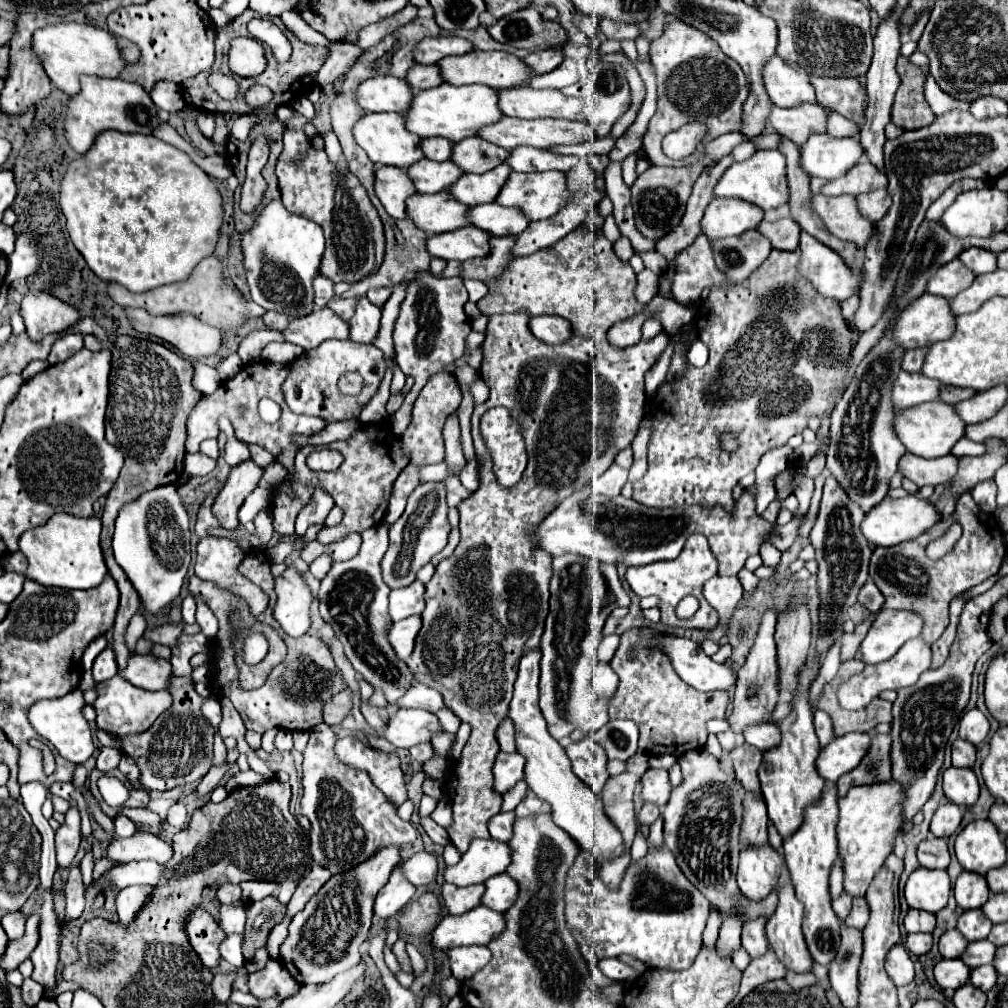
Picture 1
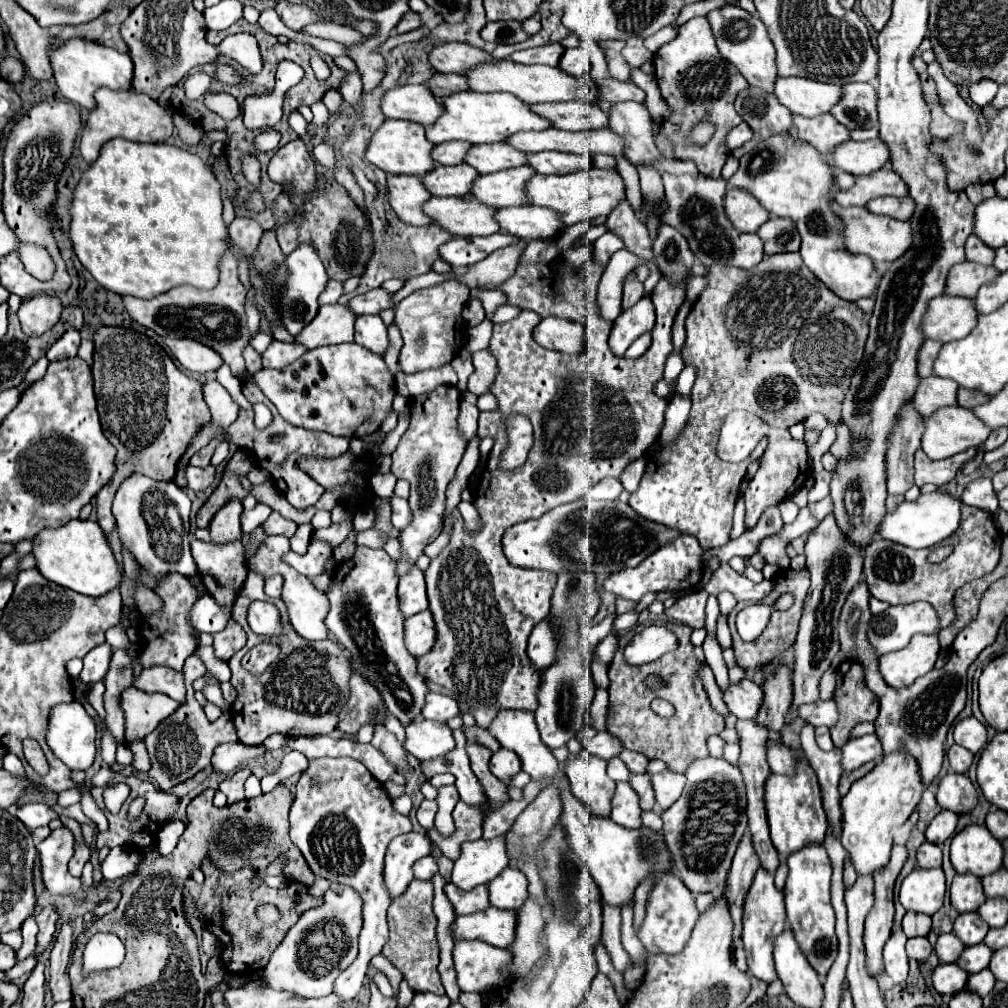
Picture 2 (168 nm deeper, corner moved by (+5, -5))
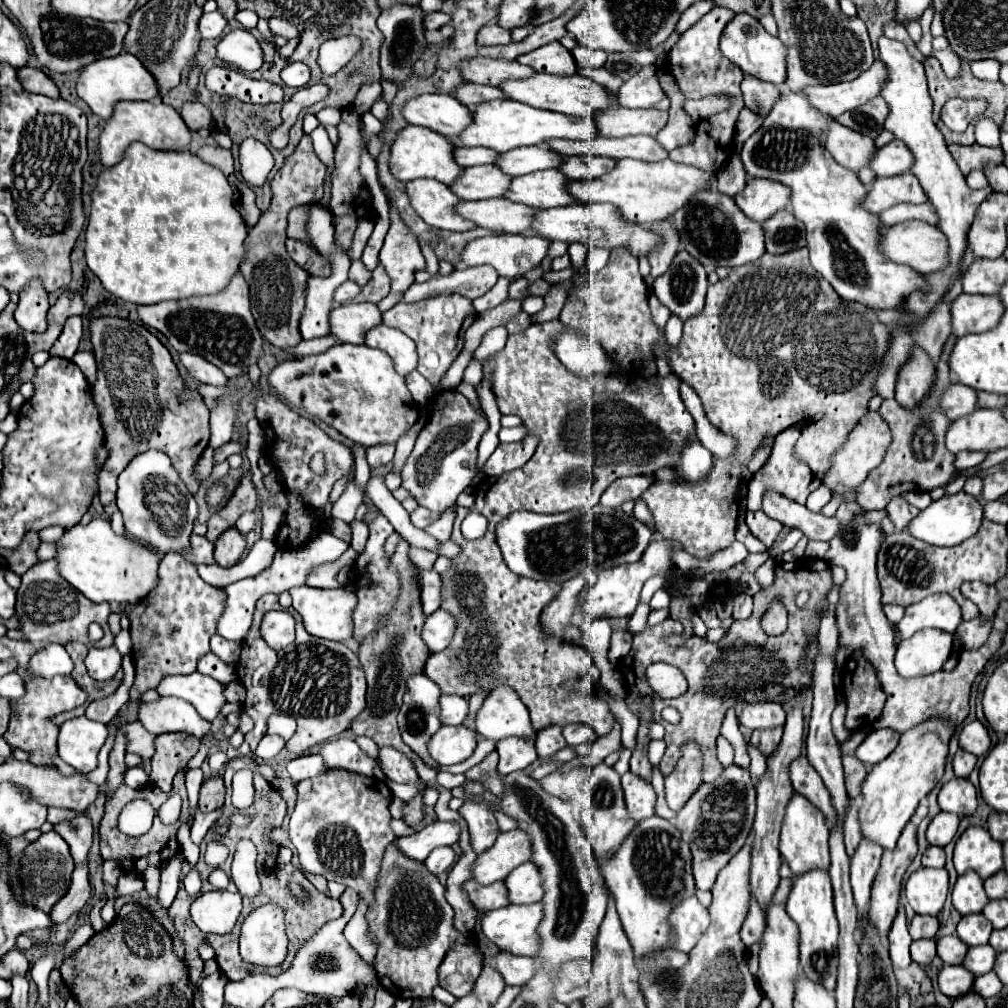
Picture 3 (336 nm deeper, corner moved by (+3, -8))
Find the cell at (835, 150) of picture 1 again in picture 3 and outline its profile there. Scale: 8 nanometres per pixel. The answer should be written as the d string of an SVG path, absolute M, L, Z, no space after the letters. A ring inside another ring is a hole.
M895 139L877 151L877 155L873 157L873 163L869 163L869 167L877 175L891 177L891 175L901 175L901 173L909 171L913 167L913 163L915 163L915 157L913 157L911 149L903 141Z

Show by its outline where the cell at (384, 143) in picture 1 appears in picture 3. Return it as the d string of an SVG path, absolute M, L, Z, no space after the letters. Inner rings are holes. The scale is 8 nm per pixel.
M407 125L397 135L397 139L395 139L393 147L391 147L391 171L399 181L405 181L405 183L423 177L423 179L437 179L441 183L451 185L463 173L463 167L457 165L457 161L453 157L453 151L455 151L455 145L447 137L435 133L435 131L427 129L427 127Z

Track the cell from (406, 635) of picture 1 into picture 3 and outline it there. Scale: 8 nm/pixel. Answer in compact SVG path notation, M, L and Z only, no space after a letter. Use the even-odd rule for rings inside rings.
M437 609L425 621L423 641L427 643L427 647L429 647L431 653L443 651L445 647L449 647L453 635L455 635L455 629L457 629L457 619L449 611Z

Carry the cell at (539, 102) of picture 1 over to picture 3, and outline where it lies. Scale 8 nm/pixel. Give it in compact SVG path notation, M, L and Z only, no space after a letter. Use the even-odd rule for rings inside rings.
M611 107L595 115L597 127L605 137L657 135L667 125L667 111L659 109L627 109Z

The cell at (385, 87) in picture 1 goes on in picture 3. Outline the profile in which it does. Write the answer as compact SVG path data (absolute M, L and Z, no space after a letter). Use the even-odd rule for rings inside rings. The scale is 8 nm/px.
M441 93L419 95L411 99L405 105L403 115L409 123L423 125L445 137L461 135L461 131L473 123L473 111L469 107L457 103L455 97Z

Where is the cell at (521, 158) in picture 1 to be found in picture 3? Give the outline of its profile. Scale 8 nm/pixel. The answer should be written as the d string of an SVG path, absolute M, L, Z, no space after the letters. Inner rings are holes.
M581 155L581 157L567 157L565 163L559 167L569 179L597 179L609 173L615 167L615 159L599 157L599 155Z

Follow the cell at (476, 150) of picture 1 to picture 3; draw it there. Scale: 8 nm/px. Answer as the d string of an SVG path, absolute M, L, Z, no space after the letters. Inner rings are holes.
M519 147L517 151L509 151L509 155L501 155L497 167L511 177L519 177L543 169L557 169L563 159L563 155L549 151L547 147Z

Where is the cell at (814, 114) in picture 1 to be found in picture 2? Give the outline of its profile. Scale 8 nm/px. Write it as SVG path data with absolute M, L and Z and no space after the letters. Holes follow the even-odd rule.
M821 114L815 118L793 116L793 126L797 130L797 138L807 142L821 154L829 154L829 148L835 148L843 140L849 140L849 130L831 114Z

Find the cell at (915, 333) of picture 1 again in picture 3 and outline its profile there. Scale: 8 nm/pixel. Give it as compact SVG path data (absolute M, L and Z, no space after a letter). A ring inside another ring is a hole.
M963 293L953 301L953 335L963 337L969 333L985 333L995 329L1005 313L999 295L969 295Z

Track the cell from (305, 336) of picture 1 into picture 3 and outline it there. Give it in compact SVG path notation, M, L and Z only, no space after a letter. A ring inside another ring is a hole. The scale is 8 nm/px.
M347 303L331 311L331 335L341 343L365 343L365 333L383 323L375 303Z

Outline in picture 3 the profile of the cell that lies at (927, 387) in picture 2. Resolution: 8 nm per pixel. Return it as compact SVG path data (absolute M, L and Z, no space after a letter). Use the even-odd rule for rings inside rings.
M953 383L941 397L941 409L949 415L951 421L965 417L977 409L977 391L961 383Z

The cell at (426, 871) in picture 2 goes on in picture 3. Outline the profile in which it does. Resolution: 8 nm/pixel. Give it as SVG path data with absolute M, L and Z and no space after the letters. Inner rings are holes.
M437 847L429 853L429 857L425 859L425 865L433 875L439 875L445 869L449 869L453 865L453 861L455 861L453 847Z

